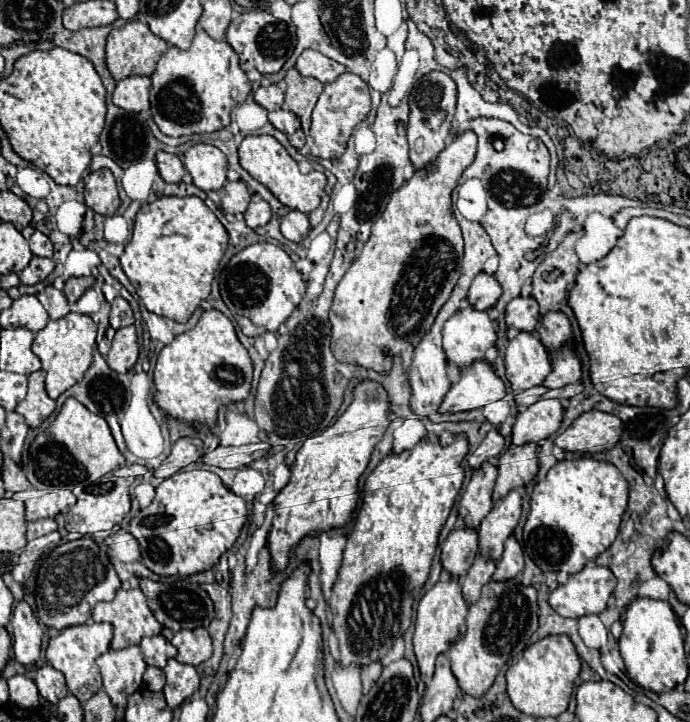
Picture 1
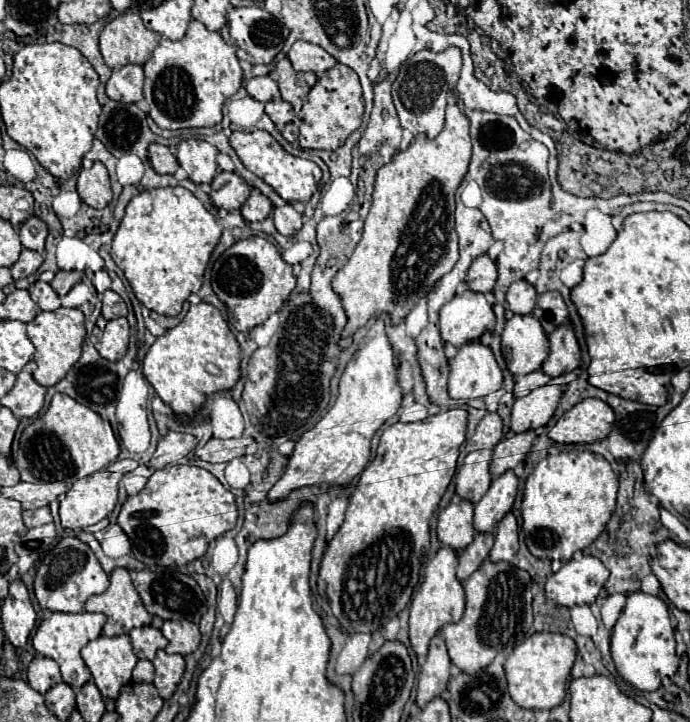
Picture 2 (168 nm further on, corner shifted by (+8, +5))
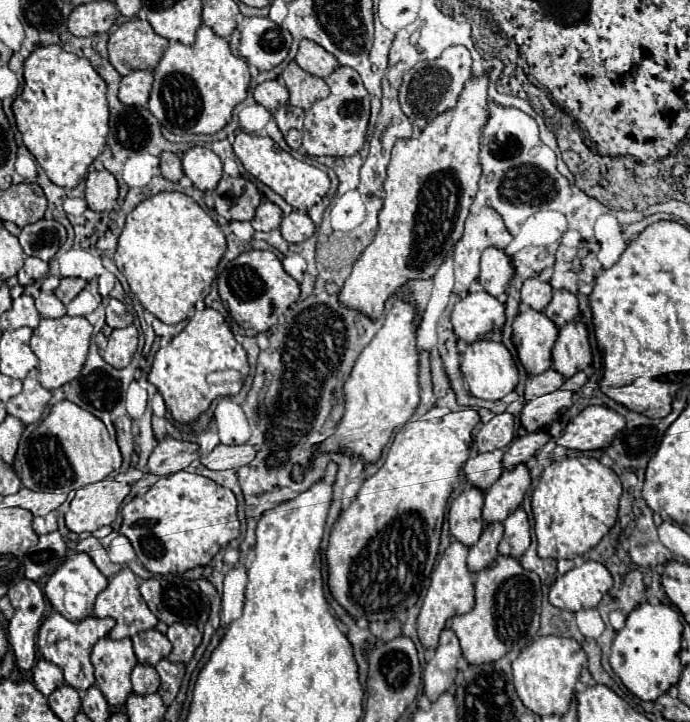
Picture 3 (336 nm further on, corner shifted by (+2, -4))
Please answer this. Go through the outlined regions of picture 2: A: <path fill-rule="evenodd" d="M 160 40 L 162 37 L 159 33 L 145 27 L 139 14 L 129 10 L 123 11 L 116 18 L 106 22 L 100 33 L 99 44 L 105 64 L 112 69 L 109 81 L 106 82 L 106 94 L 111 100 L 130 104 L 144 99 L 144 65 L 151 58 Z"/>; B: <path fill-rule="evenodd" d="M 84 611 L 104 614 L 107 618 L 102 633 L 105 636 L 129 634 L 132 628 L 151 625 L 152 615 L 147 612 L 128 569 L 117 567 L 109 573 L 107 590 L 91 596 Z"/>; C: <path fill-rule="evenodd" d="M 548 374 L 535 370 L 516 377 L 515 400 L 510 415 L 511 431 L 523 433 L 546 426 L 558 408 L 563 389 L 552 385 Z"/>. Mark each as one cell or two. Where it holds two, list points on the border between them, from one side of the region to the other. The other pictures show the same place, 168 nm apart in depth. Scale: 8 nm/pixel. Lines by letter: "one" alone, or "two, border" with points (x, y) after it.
A: two, border (143, 65), (127, 63), (112, 70)
B: one
C: two, border (550, 383), (541, 385), (516, 398)

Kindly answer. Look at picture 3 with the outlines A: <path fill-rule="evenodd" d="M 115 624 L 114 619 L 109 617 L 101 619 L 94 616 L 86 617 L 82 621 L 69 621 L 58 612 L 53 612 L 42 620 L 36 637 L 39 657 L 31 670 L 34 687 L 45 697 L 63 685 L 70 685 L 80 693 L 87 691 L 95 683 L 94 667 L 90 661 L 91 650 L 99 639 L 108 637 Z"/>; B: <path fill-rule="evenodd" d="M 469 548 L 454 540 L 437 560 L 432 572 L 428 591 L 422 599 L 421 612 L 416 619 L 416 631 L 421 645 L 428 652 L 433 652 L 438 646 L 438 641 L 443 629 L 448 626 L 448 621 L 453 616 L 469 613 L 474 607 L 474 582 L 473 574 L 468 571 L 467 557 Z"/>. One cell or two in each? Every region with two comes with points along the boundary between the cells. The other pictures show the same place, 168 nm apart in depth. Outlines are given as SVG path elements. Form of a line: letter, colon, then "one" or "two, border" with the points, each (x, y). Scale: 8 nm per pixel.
A: two, border (39, 657), (41, 656), (54, 662), (62, 671), (66, 684)
B: one

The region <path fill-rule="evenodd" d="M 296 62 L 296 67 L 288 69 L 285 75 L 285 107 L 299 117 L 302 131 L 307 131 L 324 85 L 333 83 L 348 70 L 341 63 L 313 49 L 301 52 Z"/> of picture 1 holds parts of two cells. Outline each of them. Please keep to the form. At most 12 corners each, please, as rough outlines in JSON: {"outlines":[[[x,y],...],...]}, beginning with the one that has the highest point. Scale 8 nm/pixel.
{"outlines":[[[306,49],[297,58],[303,77],[324,85],[348,71],[319,51]],[[287,70],[285,107],[311,126],[313,108],[324,84]]]}

